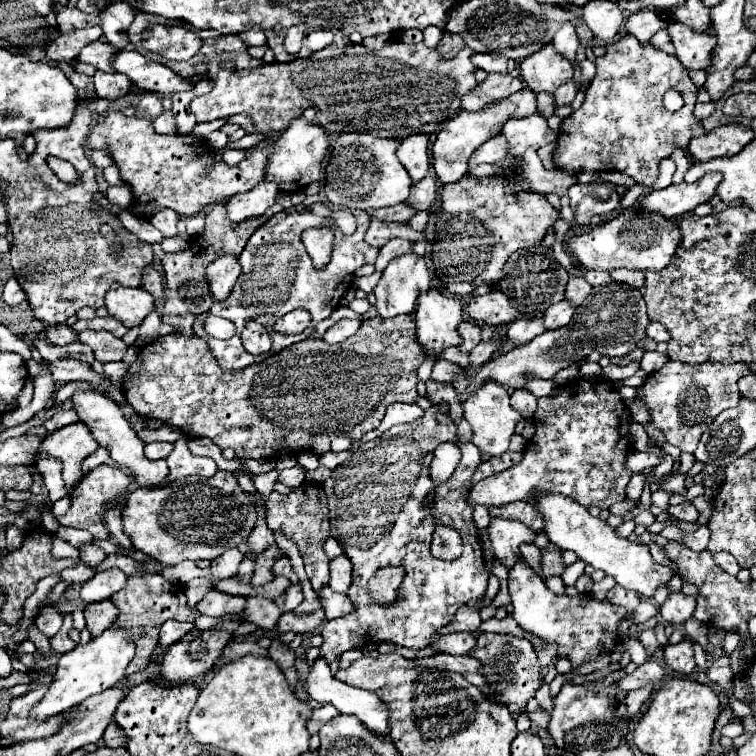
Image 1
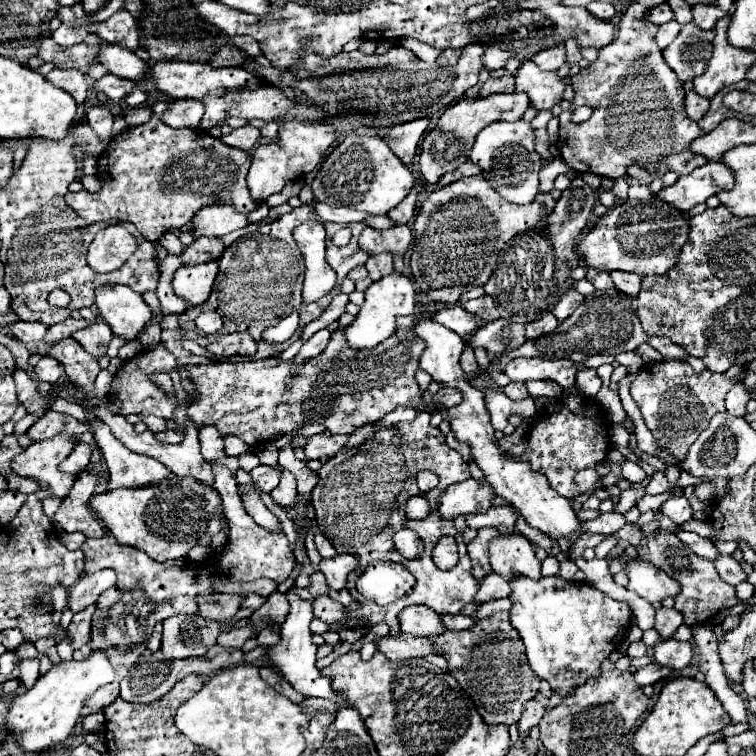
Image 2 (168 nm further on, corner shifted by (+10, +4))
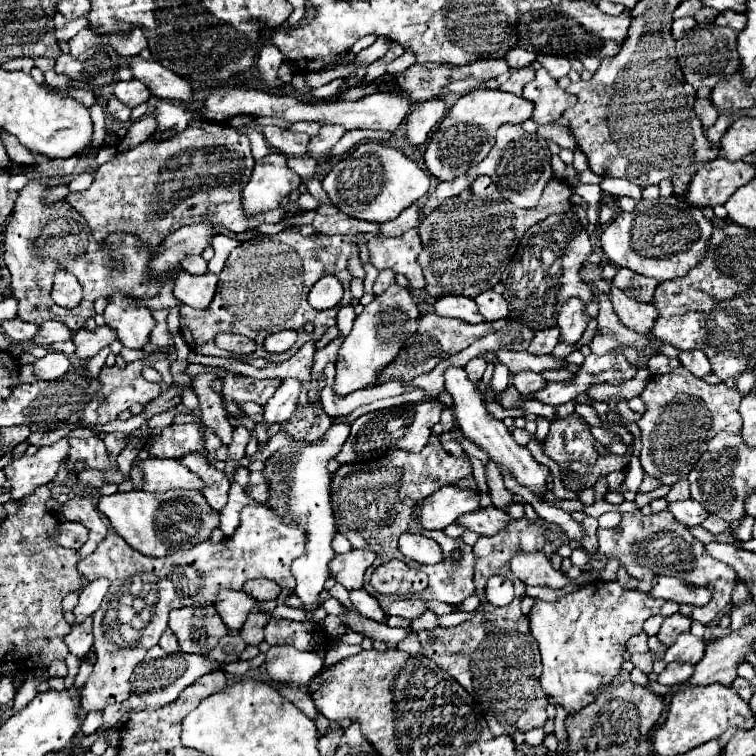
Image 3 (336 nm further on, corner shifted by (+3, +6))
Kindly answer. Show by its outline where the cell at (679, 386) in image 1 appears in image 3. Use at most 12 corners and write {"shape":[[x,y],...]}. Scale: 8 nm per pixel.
{"shape":[[684,366],[640,398],[640,462],[668,486],[712,436],[742,428],[742,394]]}

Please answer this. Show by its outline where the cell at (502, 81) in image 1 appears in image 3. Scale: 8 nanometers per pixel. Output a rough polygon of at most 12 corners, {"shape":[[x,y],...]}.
{"shape":[[512,70],[500,90],[520,96],[524,84],[534,78],[534,70]]}

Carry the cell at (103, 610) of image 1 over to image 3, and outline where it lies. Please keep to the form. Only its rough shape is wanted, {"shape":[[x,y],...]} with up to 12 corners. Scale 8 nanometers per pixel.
{"shape":[[92,618],[74,624],[64,642],[74,656],[92,648]]}

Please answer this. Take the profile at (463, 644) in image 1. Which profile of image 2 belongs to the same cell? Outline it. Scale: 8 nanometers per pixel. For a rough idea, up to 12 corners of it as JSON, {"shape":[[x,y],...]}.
{"shape":[[407,606],[397,616],[401,632],[433,636],[445,630],[427,606]]}

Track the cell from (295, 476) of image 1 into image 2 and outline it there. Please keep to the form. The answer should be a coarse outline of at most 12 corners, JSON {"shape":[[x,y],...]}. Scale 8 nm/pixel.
{"shape":[[257,466],[251,472],[261,492],[271,492],[279,484],[279,470]]}

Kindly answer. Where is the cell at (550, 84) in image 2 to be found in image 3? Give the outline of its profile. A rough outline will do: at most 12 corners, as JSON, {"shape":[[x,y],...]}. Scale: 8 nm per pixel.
{"shape":[[544,68],[524,86],[538,124],[556,122],[576,104]]}

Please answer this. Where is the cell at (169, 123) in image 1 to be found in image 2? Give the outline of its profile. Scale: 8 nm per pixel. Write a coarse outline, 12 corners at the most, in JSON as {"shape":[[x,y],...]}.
{"shape":[[141,106],[125,116],[129,126],[145,124],[153,116],[149,106]]}

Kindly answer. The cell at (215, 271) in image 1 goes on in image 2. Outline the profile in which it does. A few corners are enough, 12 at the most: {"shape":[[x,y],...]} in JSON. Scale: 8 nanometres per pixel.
{"shape":[[217,262],[181,266],[173,292],[191,306],[207,300]]}

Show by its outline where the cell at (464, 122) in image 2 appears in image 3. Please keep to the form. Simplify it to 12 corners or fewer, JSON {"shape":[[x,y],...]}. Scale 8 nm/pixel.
{"shape":[[478,88],[436,126],[424,160],[438,180],[486,158],[500,124],[532,102]]}

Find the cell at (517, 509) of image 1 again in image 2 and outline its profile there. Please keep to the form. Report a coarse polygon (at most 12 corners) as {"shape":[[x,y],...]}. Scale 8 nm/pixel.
{"shape":[[491,506],[467,514],[473,530],[491,526],[511,534],[517,518],[513,506]]}

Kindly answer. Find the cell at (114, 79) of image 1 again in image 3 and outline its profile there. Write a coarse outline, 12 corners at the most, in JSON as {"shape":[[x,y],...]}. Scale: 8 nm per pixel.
{"shape":[[136,78],[112,84],[120,102],[136,108],[150,90]]}

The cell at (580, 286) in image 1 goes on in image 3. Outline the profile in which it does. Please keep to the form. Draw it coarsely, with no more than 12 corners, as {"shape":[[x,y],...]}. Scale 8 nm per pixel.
{"shape":[[570,298],[558,314],[562,342],[576,344],[590,320],[580,298]]}

